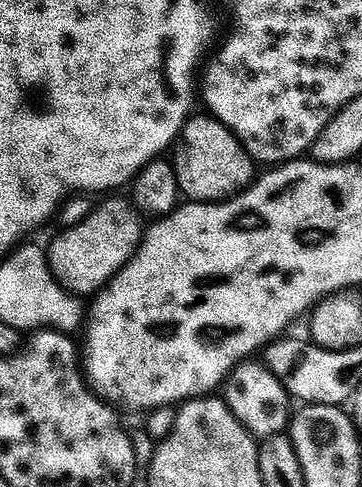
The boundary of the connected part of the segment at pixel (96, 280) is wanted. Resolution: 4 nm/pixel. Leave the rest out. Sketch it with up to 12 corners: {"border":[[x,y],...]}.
{"border":[[127,198],[108,199],[47,248],[68,294],[95,296],[142,238]]}

